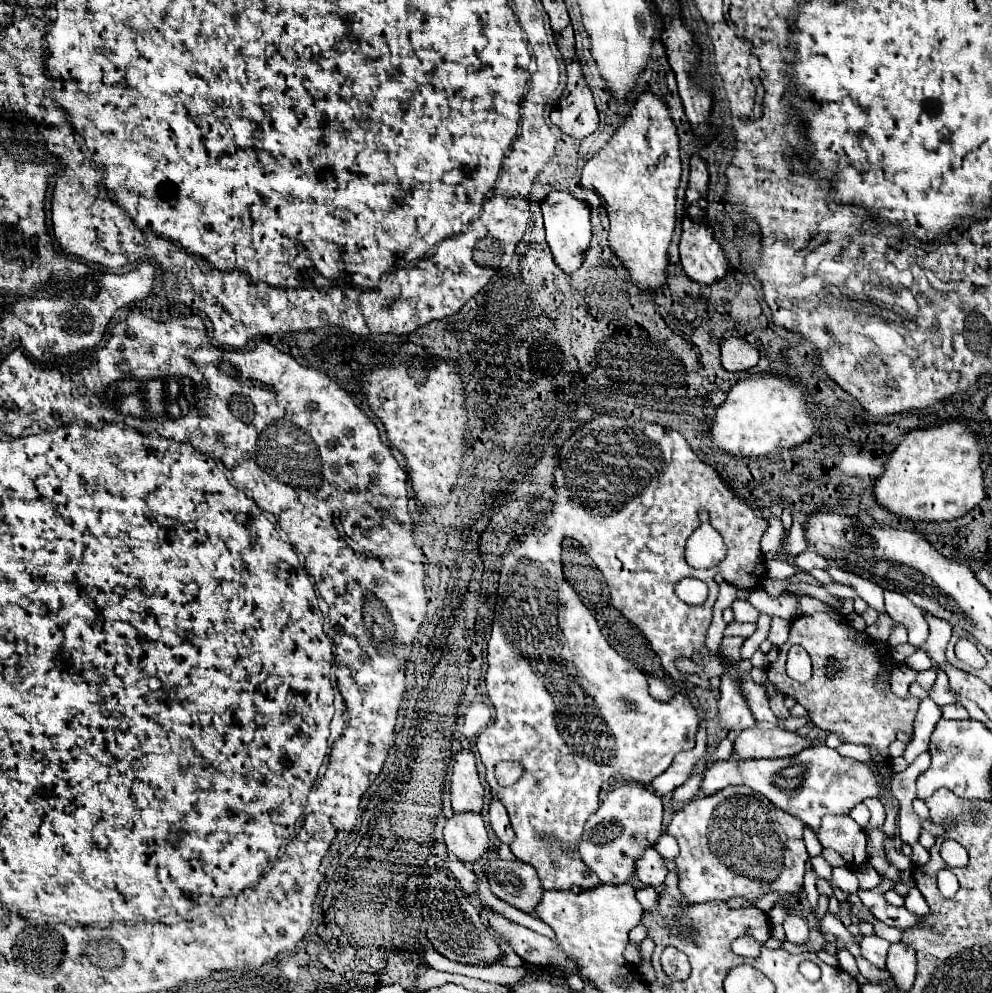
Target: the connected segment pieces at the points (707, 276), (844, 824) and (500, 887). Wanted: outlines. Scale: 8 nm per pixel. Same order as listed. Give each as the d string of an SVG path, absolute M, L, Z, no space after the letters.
M686 217L682 221L680 239L680 261L686 275L704 285L714 285L730 273L730 263L724 249L714 241L714 231L708 225L700 225Z
M824 815L818 839L822 847L838 851L848 867L866 863L866 833L850 815Z
M486 861L484 875L492 893L520 911L526 911L526 905L538 905L542 899L544 891L534 867L522 861Z

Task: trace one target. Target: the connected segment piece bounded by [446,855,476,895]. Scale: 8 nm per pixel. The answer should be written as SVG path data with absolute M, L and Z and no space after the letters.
M448 855L448 857L446 857L446 867L452 871L452 875L456 877L458 885L462 887L462 891L464 891L466 895L470 895L470 893L476 891L476 875L472 873L472 869L470 869L464 861L460 861L460 859L454 857L454 855Z

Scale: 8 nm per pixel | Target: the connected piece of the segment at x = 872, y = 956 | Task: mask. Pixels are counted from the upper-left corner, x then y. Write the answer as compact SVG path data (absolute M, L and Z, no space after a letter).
M868 935L860 943L862 957L868 959L878 969L886 969L886 953L888 953L888 947L890 947L890 943L886 939L876 937L876 935Z

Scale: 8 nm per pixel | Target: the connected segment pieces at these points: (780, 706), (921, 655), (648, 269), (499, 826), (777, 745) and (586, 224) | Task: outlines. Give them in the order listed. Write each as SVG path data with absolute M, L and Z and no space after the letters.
M766 681L766 693L768 693L768 701L770 701L770 709L774 711L776 717L786 719L790 715L790 711L784 707L784 695L774 687L774 683Z
M916 651L916 653L912 653L910 657L906 657L906 661L904 661L910 669L914 669L914 671L926 671L926 669L932 669L932 659L926 655L926 651Z
M642 91L634 101L630 113L622 119L616 133L610 137L606 147L590 157L584 165L580 183L586 189L594 189L604 201L610 219L608 243L612 251L622 259L624 267L630 271L632 281L640 289L656 289L666 281L668 265L668 245L672 241L674 221L676 221L676 189L680 183L680 155L678 155L678 129L670 117L666 101L652 91Z
M492 797L490 801L490 807L488 807L488 817L490 817L490 827L492 831L496 833L496 837L510 845L514 841L514 831L510 827L510 821L508 821L508 813L504 809L504 803L498 799L498 797Z
M752 727L738 733L734 741L734 757L736 759L790 757L816 743L818 743L816 739L802 737L792 731L784 731L780 727L772 727L772 729Z
M550 191L548 197L540 203L542 215L544 215L544 227L546 227L546 243L550 245L550 251L554 255L554 261L560 265L560 269L570 275L582 265L582 253L588 249L590 243L590 209L584 201L572 197L566 191Z

